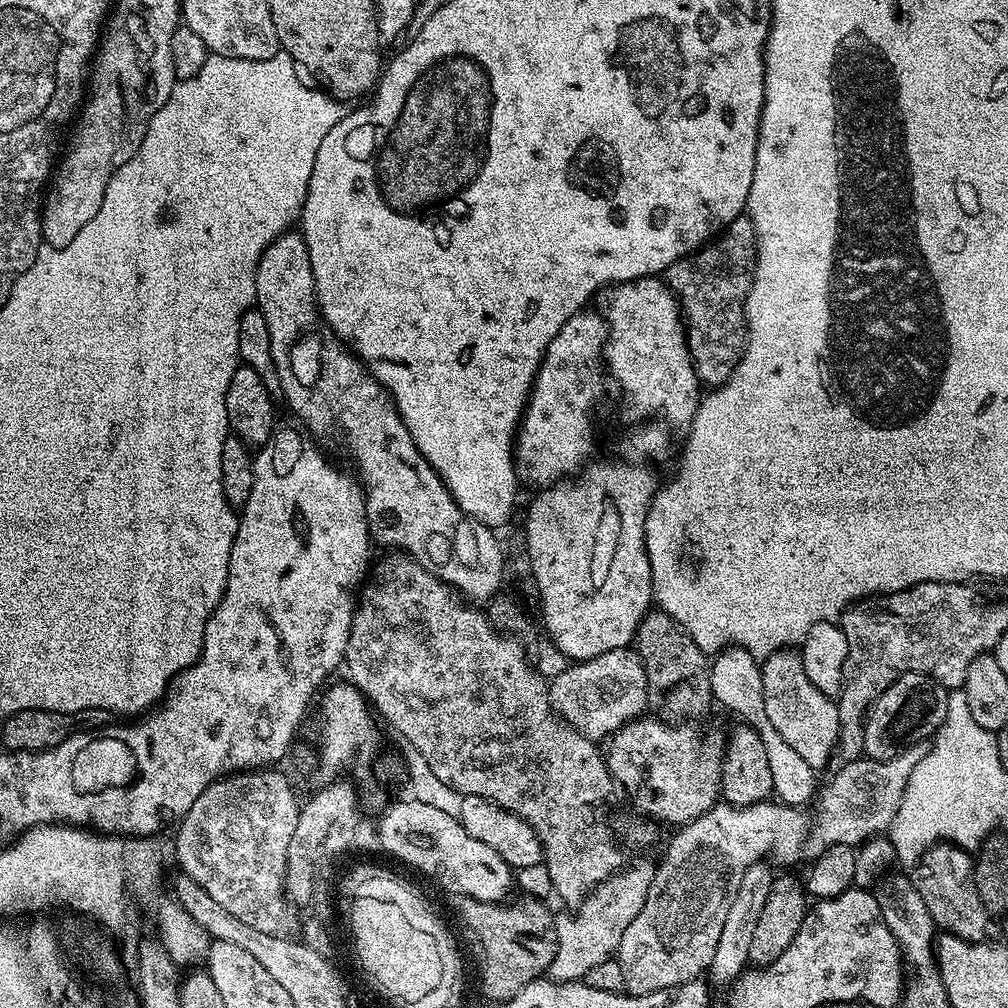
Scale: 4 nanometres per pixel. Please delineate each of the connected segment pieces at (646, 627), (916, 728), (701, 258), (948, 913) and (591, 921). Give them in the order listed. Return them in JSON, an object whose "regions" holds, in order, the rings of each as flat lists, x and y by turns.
{"regions":[[[652,610,644,616,636,631,635,645,647,672,649,687,664,694,664,706,676,720,698,720,714,706,710,662,688,632,674,623,665,612]],[[907,672,899,676,878,697,864,721,863,755,869,760,889,760,935,736,946,718,948,694,949,689,927,672]],[[740,215,734,222,730,222,725,226,723,232,719,233,715,238,709,239,708,243,697,248,695,252,688,253,687,256,680,257,679,260,675,260,673,264,666,269,666,283,673,292,676,293,677,300,682,305,682,319,686,325,686,335,688,338,688,349,692,355,692,361,694,362,694,370,698,374,698,378,705,385,719,386,727,380,731,374,732,369,740,361,740,357,744,354,744,346,748,343,748,319,744,313,744,303,748,300,750,294,750,286,752,285,752,279,756,273,756,231,752,225,752,221,748,219,747,215]],[[941,842,927,848,920,855,916,867,911,873,914,886,918,886,918,894,926,902,926,910,930,910,930,918,934,918,937,929,947,935,957,936,963,940,983,941,990,923,986,907,982,906,978,888,973,876,973,857,963,848]],[[636,864,625,867,606,878,592,889,584,901,575,909,573,916,564,916,555,921,556,953,549,965,547,975,553,980,583,981,584,976,598,962,613,959,619,953,622,934,626,934,626,926,638,918,638,910,646,902,646,894,656,877,656,869,652,864]]]}

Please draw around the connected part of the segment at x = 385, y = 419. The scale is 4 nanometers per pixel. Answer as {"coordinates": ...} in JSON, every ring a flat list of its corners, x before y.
{"coordinates":[[289,230,283,232,277,240,270,242,270,246,266,246,266,250,262,254,262,258,256,267,255,307,259,308,262,318,266,318,266,326,270,329,270,354,274,354,274,370,278,370,278,382,280,383,280,396,282,400,288,403,289,410,301,420,299,423,303,425,309,433,320,437,326,435,327,432,334,431,335,428,340,431,340,436,344,439,344,448,348,451,349,458,352,459,353,466,351,465,351,467,354,469,355,475,358,477,364,490,364,509,366,510,366,519,368,519,368,532,372,535,373,541,375,541,377,545,385,544,385,549,388,550,407,552,408,555,413,556,422,567,426,570,430,570,430,574,434,574,441,582,455,588,457,593,459,593,465,601,490,601,496,593,501,591,502,585,500,585,500,583,504,580,504,552,500,549,499,542,496,541,497,533,482,522,470,518,458,506,458,502,454,502,454,498,448,492,448,488,442,482,440,475,433,470,430,466,430,462,426,462,426,458,422,458,418,446,414,446,414,442,410,438,410,430,406,426,406,422,400,416,396,404,392,401,392,396,374,379,371,372,364,367,364,363,360,361,360,357,349,351,345,341,335,336,331,328,329,328,320,317,316,302,314,274,310,270,310,254,306,250,304,237,300,235,299,231]]}

